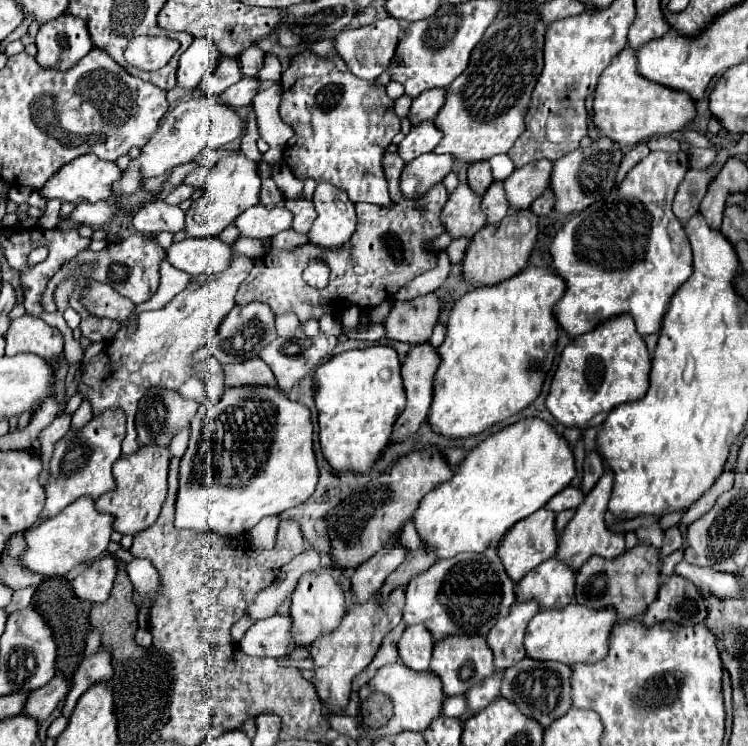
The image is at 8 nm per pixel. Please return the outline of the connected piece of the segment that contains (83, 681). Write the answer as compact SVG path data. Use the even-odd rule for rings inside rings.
M103 644L97 648L95 654L83 658L83 662L79 664L75 676L73 676L73 686L71 692L67 694L65 706L63 706L63 716L69 718L77 700L81 698L81 694L93 686L99 680L109 680L113 676L113 664L111 664L111 652L109 648L105 648Z

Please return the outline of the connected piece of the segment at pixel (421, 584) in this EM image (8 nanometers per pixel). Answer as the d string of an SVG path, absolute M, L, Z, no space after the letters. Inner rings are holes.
M489 546L483 558L479 558L479 552L463 552L453 558L441 558L427 572L413 576L407 584L403 620L407 624L423 622L437 642L449 634L487 636L495 622L509 612L513 602L515 582L507 576L497 550Z

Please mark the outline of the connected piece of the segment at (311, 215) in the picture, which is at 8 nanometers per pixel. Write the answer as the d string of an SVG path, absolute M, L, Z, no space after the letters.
M297 198L297 200L285 200L285 208L293 212L293 230L297 232L309 232L313 222L315 222L315 208L313 202L307 198Z

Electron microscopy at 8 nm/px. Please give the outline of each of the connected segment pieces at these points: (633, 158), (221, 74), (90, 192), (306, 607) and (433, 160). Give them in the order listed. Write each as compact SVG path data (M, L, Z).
M645 142L637 144L635 148L631 148L631 150L625 154L623 162L621 162L621 168L619 168L619 172L617 172L617 182L623 182L625 176L627 176L627 172L629 172L635 164L639 164L645 156L649 156L649 152L651 152L651 150L647 148Z
M221 56L217 70L213 74L209 74L201 84L201 92L203 94L223 94L229 86L233 86L235 82L239 82L243 78L241 74L241 66L237 58L227 58Z
M83 154L79 158L75 158L73 162L65 164L61 168L61 172L57 174L57 178L51 178L43 188L41 188L41 196L45 198L59 198L71 204L81 204L81 202L101 202L101 200L109 200L113 196L113 186L115 182L121 180L121 170L115 162L107 162L97 158L95 154Z
M329 570L309 572L301 578L293 592L293 606L291 606L291 618L293 618L293 634L297 646L309 646L321 632L331 632L339 626L341 618L345 614L345 590L343 584L337 582Z
M421 154L421 158L415 158L413 162L405 164L405 170L401 174L403 194L407 198L421 198L425 190L441 182L453 170L453 164L455 158L451 158L449 154Z

